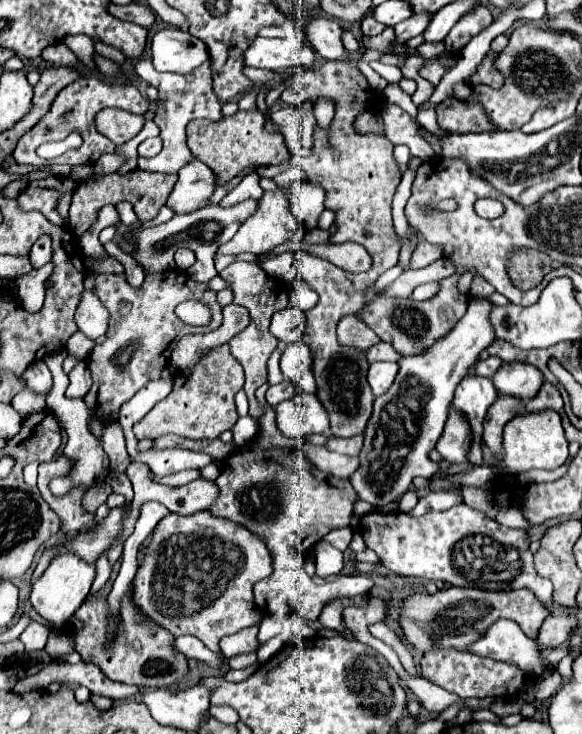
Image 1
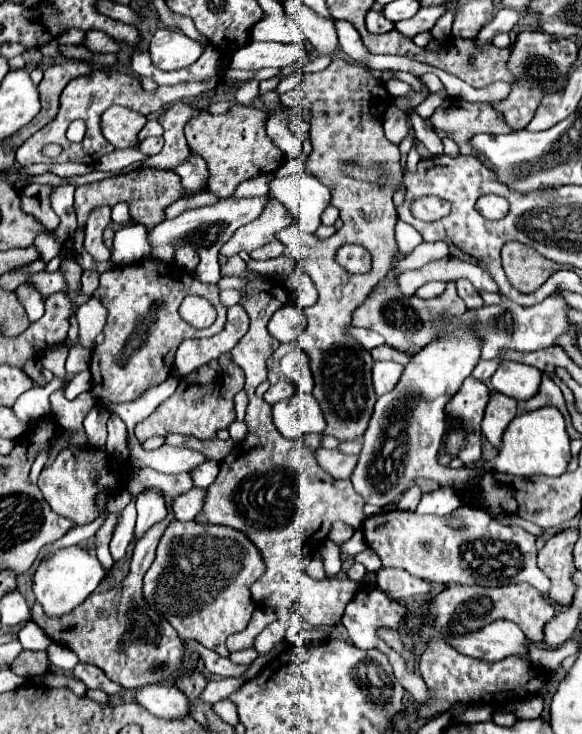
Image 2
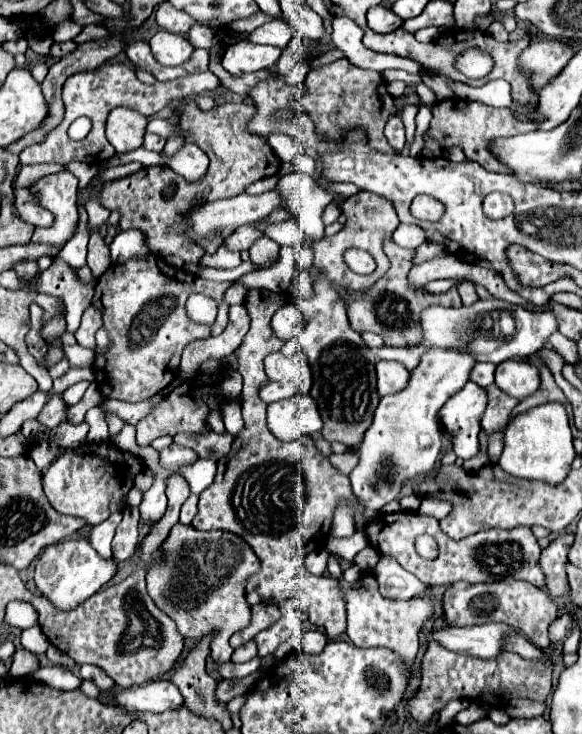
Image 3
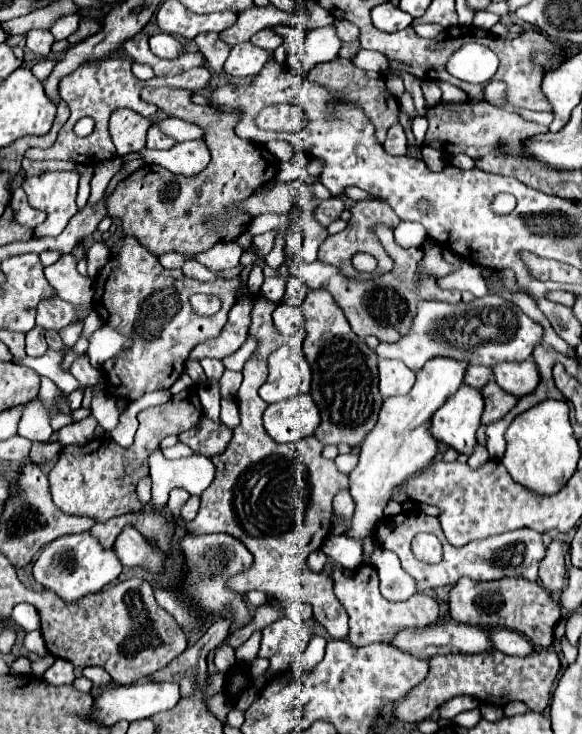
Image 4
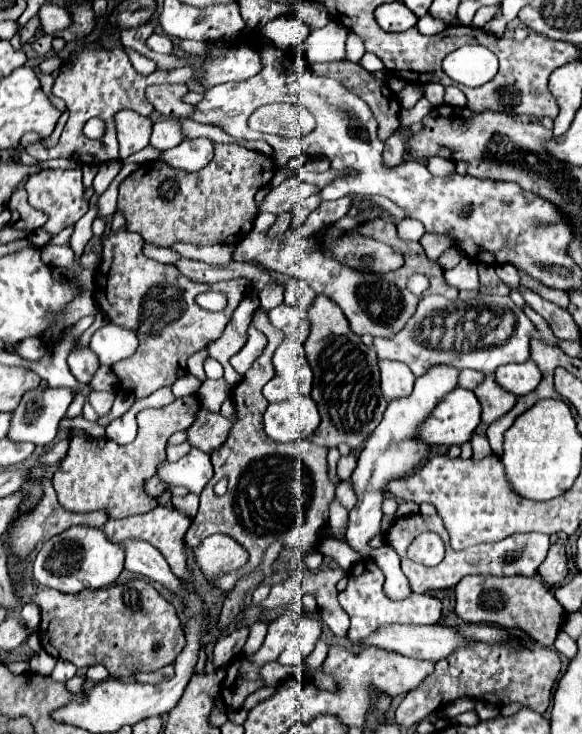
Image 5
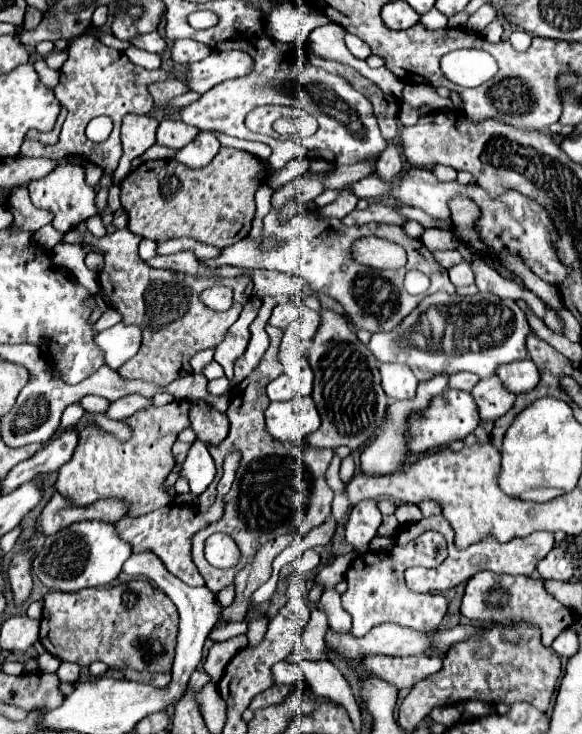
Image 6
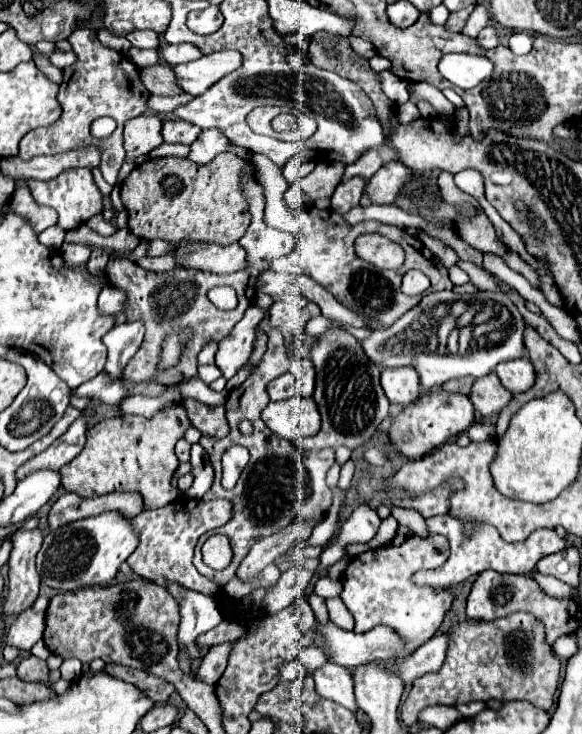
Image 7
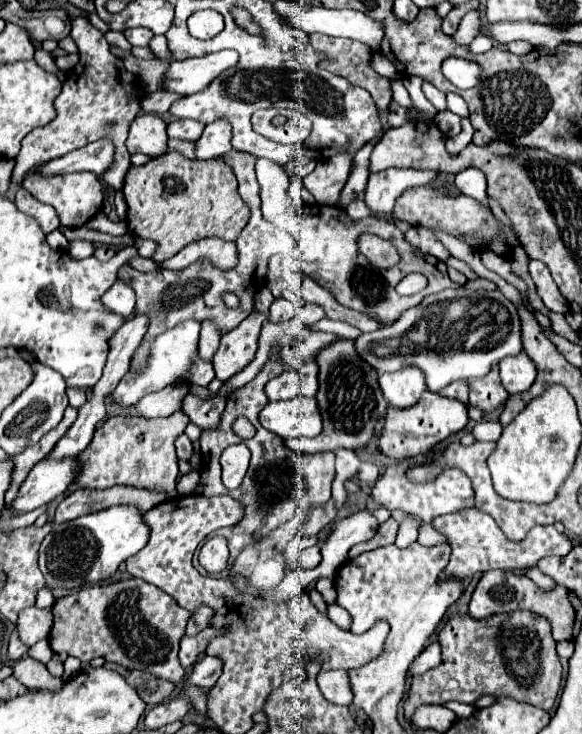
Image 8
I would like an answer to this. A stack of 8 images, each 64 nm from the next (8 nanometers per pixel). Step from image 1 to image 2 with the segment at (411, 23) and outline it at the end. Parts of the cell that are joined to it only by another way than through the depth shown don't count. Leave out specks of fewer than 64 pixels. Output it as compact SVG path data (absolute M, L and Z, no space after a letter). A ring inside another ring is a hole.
M440 6L440 8L420 8L416 12L416 16L408 18L408 20L396 22L394 28L402 36L406 36L406 38L414 38L420 32L428 32L434 26L434 22L444 14L444 10L446 10L446 6Z

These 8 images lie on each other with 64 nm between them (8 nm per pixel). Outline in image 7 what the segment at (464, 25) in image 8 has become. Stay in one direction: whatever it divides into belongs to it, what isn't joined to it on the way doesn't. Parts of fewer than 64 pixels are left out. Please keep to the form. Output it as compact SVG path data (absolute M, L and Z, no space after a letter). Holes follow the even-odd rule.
M476 5L474 12L470 14L470 18L468 18L466 26L464 26L464 30L462 30L462 34L478 36L478 32L487 26L488 22L490 22L490 14L488 14L487 8L482 5Z

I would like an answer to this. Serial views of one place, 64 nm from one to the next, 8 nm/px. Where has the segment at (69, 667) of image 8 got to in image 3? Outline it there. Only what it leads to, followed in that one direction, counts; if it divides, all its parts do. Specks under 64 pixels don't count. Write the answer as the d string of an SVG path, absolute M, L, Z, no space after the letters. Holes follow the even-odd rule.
M44 666L40 668L34 678L38 682L44 682L52 688L60 688L60 690L80 690L82 680L78 676L74 676L70 670L62 668L62 666Z

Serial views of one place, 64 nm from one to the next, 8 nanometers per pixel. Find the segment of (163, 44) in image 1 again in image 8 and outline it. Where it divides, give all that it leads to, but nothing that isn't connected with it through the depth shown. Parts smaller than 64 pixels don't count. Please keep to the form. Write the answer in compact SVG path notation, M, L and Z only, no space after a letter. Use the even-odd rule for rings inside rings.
M128 28L128 32L124 32L124 36L132 46L148 46L150 40L154 38L154 32L148 28Z

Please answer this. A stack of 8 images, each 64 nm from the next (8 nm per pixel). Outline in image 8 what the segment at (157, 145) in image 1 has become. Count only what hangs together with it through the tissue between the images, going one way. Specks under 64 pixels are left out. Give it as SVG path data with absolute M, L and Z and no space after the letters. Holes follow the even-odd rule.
M176 120L168 124L168 138L178 138L178 140L190 140L196 142L202 134L204 126L198 124L196 120Z

